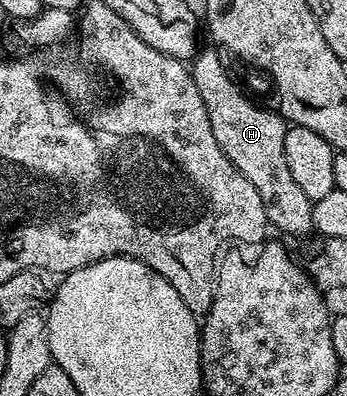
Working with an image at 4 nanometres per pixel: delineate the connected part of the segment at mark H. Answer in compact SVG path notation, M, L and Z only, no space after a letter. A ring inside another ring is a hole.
M200 48L196 52L189 68L193 83L197 83L197 91L205 103L205 111L209 115L209 127L213 127L213 139L217 139L217 147L225 151L229 163L257 187L257 195L261 195L261 207L265 207L267 224L272 230L280 229L291 237L303 237L312 232L312 202L301 186L293 180L289 171L289 163L285 163L285 135L289 125L274 108L262 109L254 105L239 90L239 85L227 74L223 61L214 53L214 48Z

